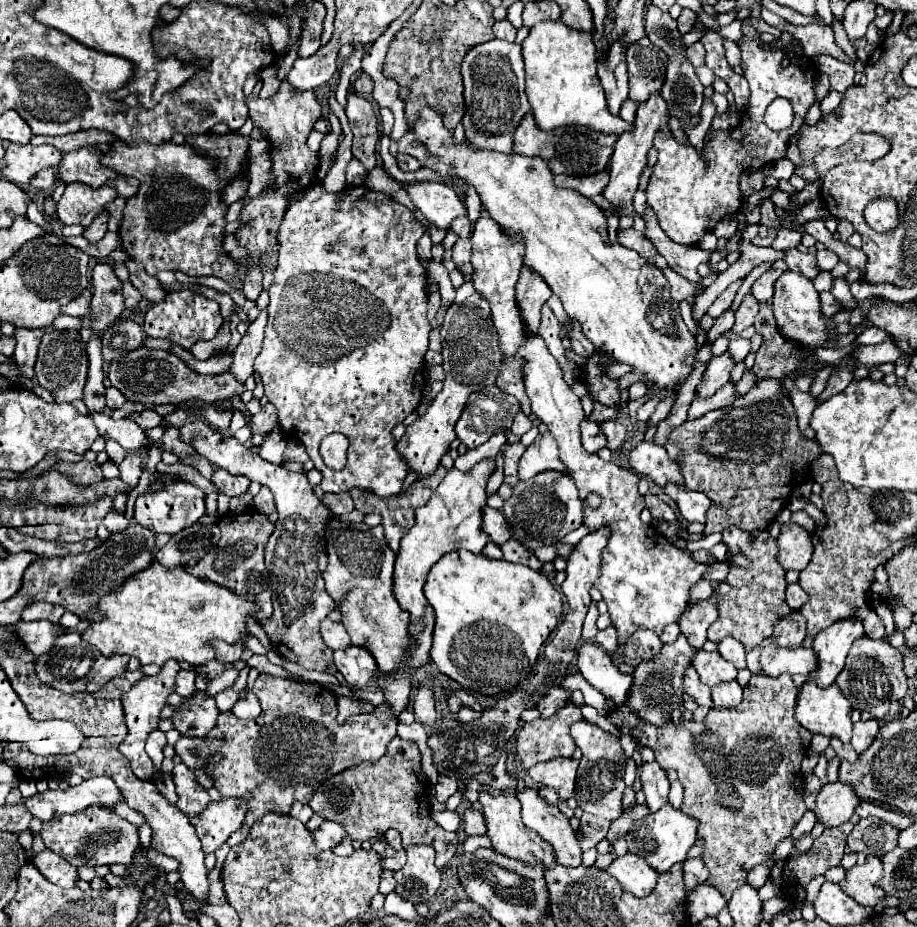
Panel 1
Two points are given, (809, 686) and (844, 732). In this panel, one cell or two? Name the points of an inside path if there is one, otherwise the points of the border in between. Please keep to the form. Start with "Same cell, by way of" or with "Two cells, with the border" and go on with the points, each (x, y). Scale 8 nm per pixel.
Same cell, by way of (833, 727)

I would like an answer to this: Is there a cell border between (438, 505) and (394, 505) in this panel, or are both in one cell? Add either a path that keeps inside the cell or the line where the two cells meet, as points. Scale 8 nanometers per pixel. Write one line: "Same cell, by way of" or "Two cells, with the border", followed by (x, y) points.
Two cells, with the border (396, 554), (398, 554), (400, 548), (401, 538), (414, 526), (415, 510), (418, 507), (424, 506), (430, 500), (432, 493), (442, 482), (447, 471)

